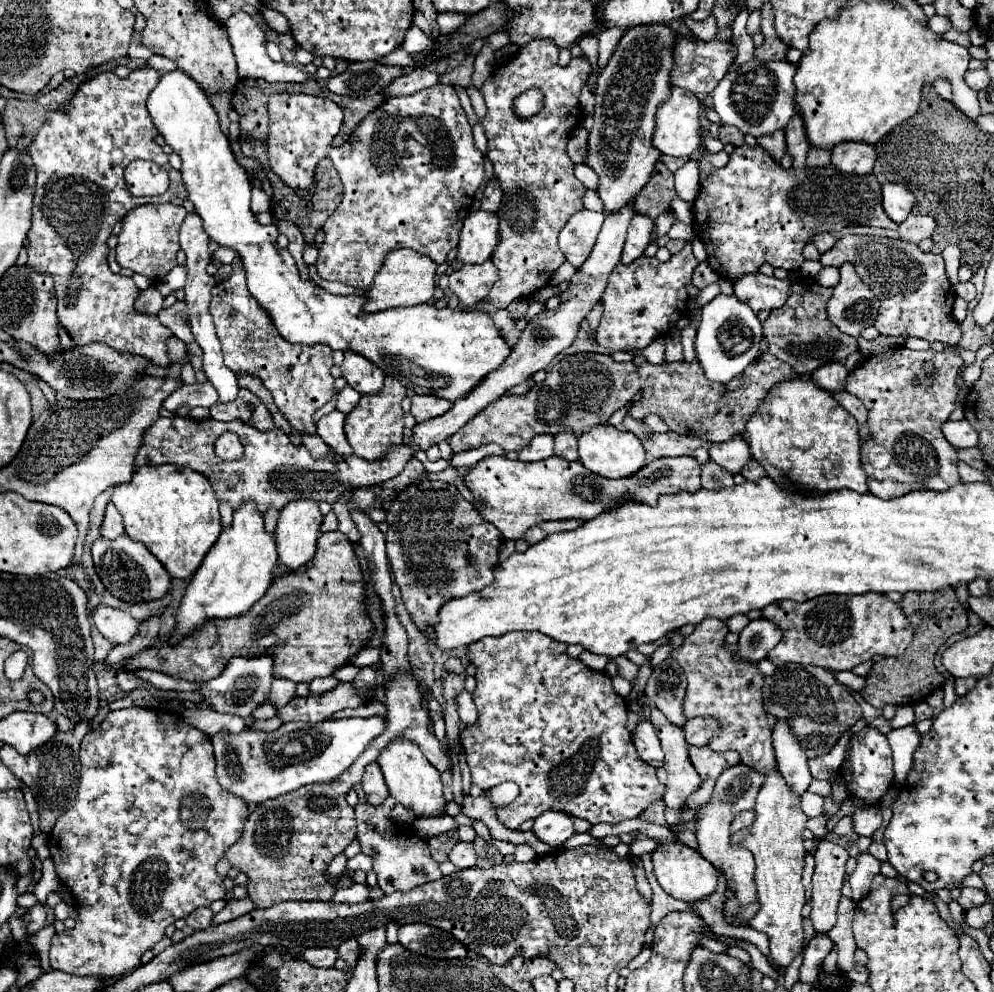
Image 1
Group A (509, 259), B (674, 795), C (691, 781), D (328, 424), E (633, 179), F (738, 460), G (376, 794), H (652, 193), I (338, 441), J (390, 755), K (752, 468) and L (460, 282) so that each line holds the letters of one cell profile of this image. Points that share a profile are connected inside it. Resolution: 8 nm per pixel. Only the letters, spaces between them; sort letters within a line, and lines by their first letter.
A
B C
D I
E
F
G
H
J
K
L

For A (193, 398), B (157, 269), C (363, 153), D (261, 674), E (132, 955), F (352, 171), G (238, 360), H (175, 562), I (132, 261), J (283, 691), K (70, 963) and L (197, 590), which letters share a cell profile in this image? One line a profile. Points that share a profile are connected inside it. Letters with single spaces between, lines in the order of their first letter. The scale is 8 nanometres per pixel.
A
B I
C F
D
E K
G
H
J
L

